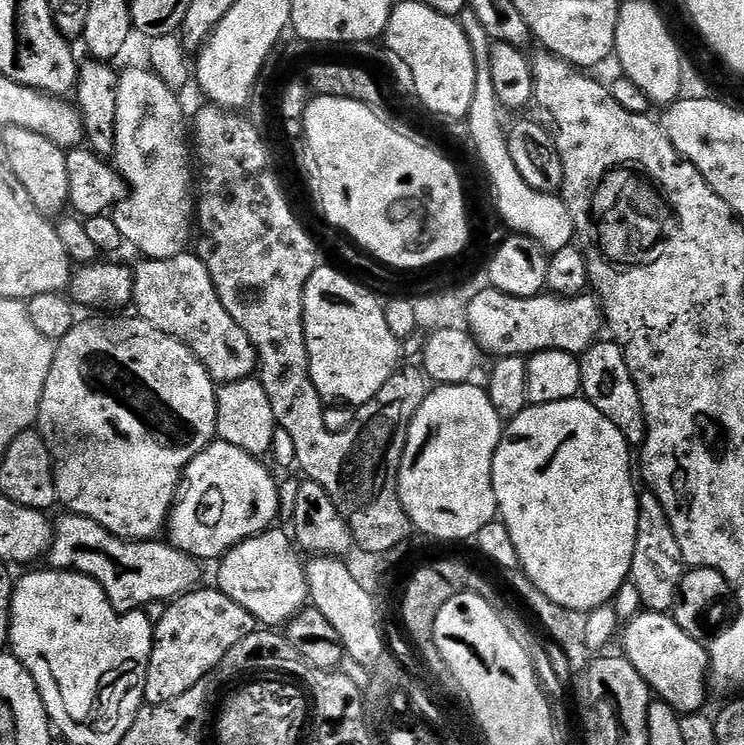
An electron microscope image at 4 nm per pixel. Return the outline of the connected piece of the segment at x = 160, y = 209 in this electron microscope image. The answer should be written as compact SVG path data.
M144 68L120 72L114 167L124 179L128 193L116 205L111 218L122 230L125 245L133 244L141 257L165 260L185 255L184 247L189 247L194 236L194 156L190 151L190 120L184 117L184 104L176 97L177 89L166 86L155 72Z

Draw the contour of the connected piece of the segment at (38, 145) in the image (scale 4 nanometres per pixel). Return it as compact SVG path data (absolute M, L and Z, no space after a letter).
M5 127L4 152L10 170L26 186L26 194L30 194L30 202L38 206L38 210L49 218L56 218L69 207L68 195L70 194L70 178L66 174L68 161L65 149L59 148L50 138L35 133L34 130L25 128Z

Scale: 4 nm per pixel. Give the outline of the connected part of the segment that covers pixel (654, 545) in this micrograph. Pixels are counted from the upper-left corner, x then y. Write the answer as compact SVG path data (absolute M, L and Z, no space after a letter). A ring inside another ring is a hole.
M644 490L639 493L639 497L638 538L634 542L634 562L630 580L638 590L642 605L647 611L671 613L678 586L686 571L682 550L678 546L678 538L674 538L670 518L666 518L666 510L662 510L654 493Z

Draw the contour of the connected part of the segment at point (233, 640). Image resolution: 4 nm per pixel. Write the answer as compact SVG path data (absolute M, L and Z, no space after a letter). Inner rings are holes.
M201 586L194 592L187 592L184 596L178 596L168 604L166 615L162 622L154 626L152 634L152 653L150 654L150 666L146 674L146 686L144 687L144 704L165 704L190 690L196 684L205 683L208 675L219 669L221 662L252 632L257 631L258 621L246 611L238 602L234 602L225 592L215 587Z

